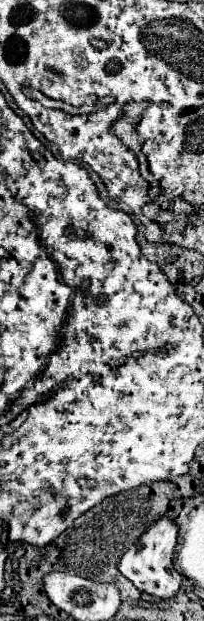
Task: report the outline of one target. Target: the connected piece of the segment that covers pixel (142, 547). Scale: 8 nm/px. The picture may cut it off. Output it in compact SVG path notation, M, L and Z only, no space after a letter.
M161 517L157 519L139 539L133 547L127 549L127 553L121 557L119 561L119 571L121 575L125 575L139 591L145 591L149 595L161 597L161 599L169 599L173 597L179 587L181 587L181 575L175 571L173 567L173 551L177 545L177 535L179 535L179 527L175 525L175 521Z

